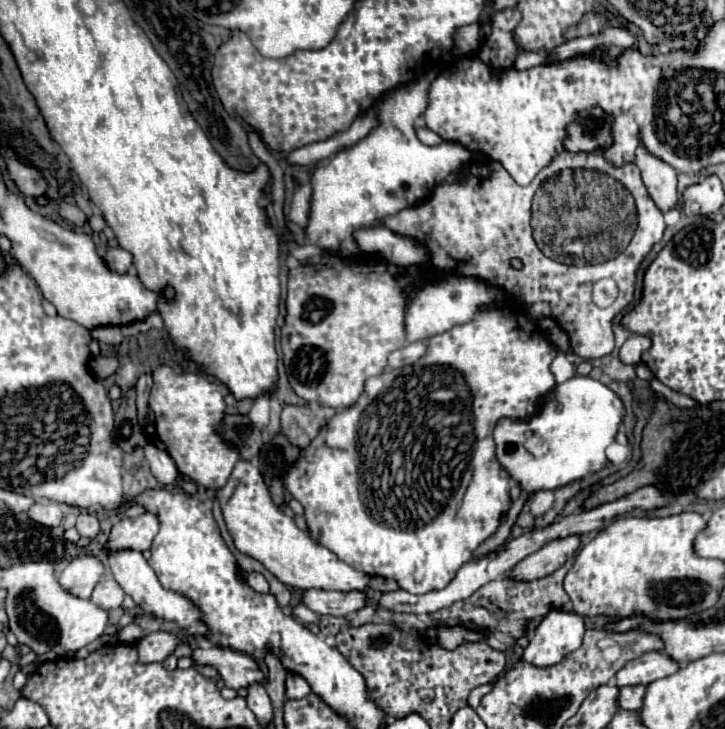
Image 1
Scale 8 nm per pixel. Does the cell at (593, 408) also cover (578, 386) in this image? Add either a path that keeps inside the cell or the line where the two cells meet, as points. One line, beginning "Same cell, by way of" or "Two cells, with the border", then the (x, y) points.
Same cell, by way of (599, 401)

